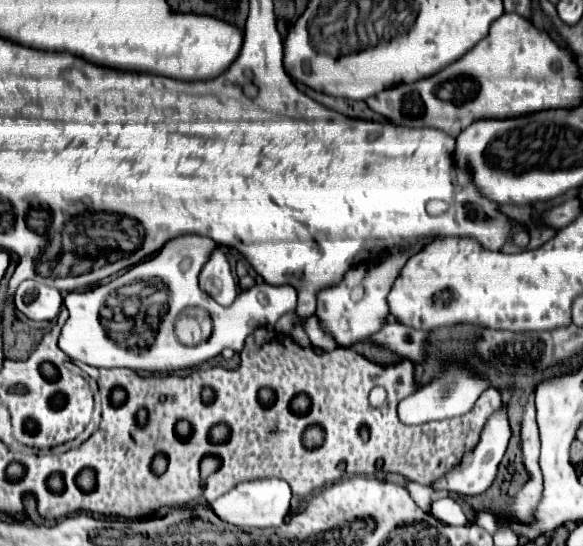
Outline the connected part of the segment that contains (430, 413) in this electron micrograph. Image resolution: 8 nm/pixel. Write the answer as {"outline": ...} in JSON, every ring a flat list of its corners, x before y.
{"outline":[[448,369,440,379,434,379,430,385,420,387,414,395,408,395,398,403,398,419,404,425,422,425,436,419,448,419,464,415,472,409,474,401,480,397,480,393,488,387,486,379,478,379,466,371,460,369]]}

